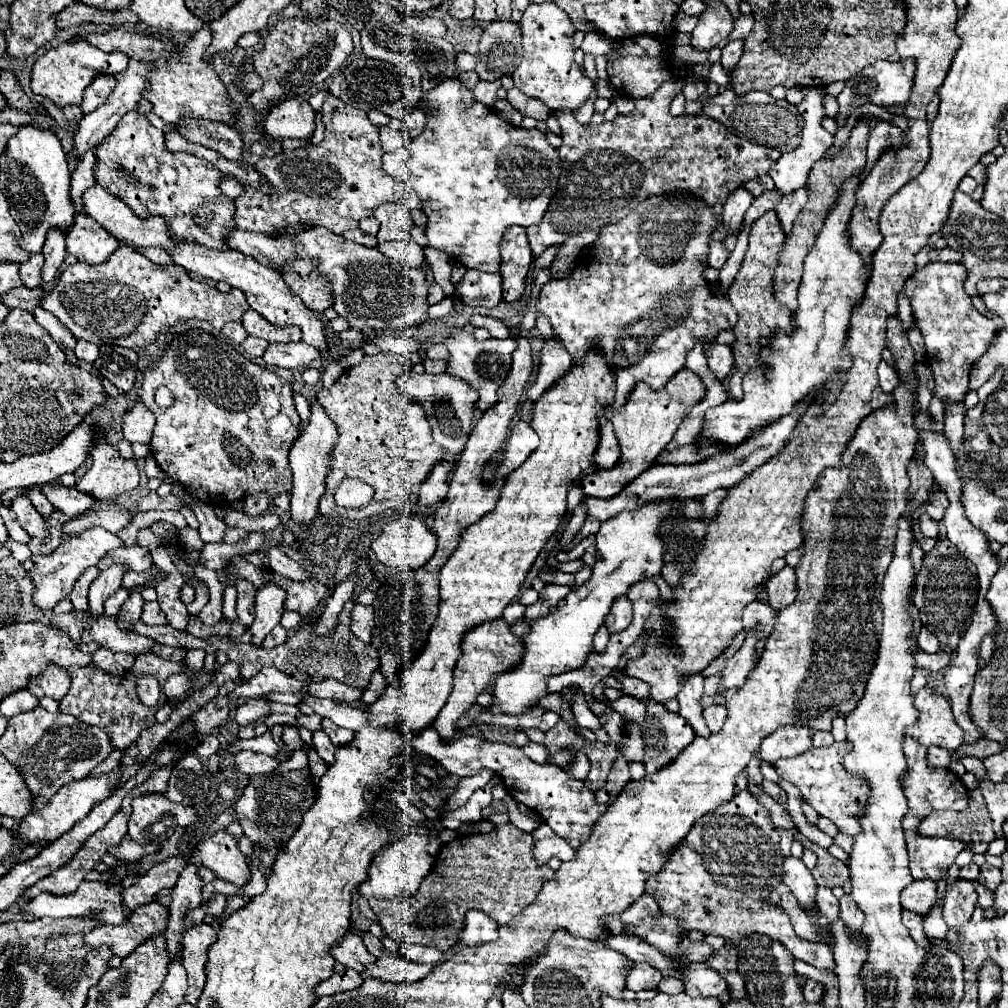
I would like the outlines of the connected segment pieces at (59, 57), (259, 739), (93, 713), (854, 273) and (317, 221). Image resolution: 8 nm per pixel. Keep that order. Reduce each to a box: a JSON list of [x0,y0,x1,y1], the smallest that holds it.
[[32,35,128,107],[218,728,279,757],[60,655,188,751],[702,181,870,449],[236,97,410,237]]

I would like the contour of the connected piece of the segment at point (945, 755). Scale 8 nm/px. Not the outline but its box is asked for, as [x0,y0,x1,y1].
[928,747,950,767]

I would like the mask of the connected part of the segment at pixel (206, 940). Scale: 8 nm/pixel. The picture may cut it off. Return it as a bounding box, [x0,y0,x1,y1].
[184,923,216,1005]

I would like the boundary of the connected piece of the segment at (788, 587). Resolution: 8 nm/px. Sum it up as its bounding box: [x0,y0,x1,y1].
[766,565,796,611]

